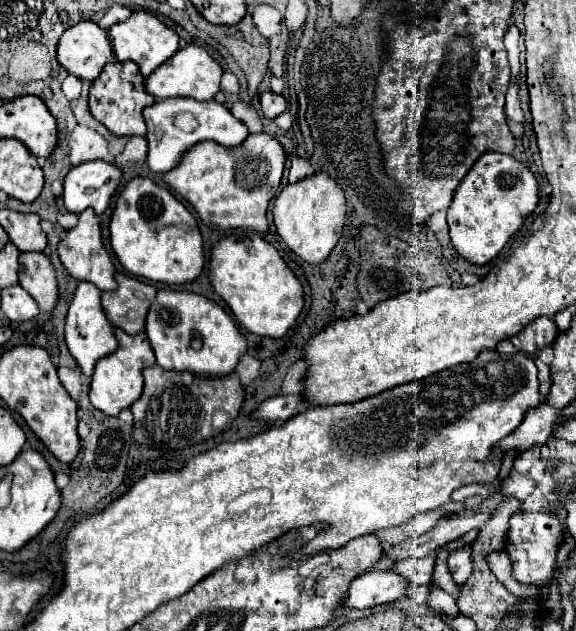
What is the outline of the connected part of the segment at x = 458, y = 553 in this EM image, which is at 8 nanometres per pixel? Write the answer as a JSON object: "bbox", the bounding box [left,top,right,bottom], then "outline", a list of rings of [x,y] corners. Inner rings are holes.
{"bbox":[449,546,471,586],"outline":[[[463,546],[463,548],[457,548],[449,560],[449,572],[451,572],[451,578],[457,582],[457,586],[463,586],[465,580],[469,578],[471,574],[471,546]]]}

